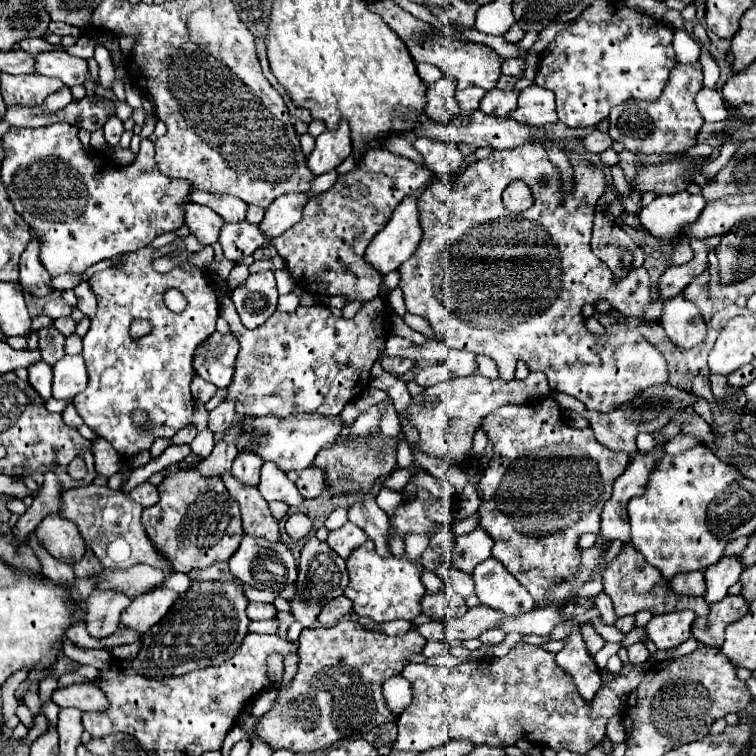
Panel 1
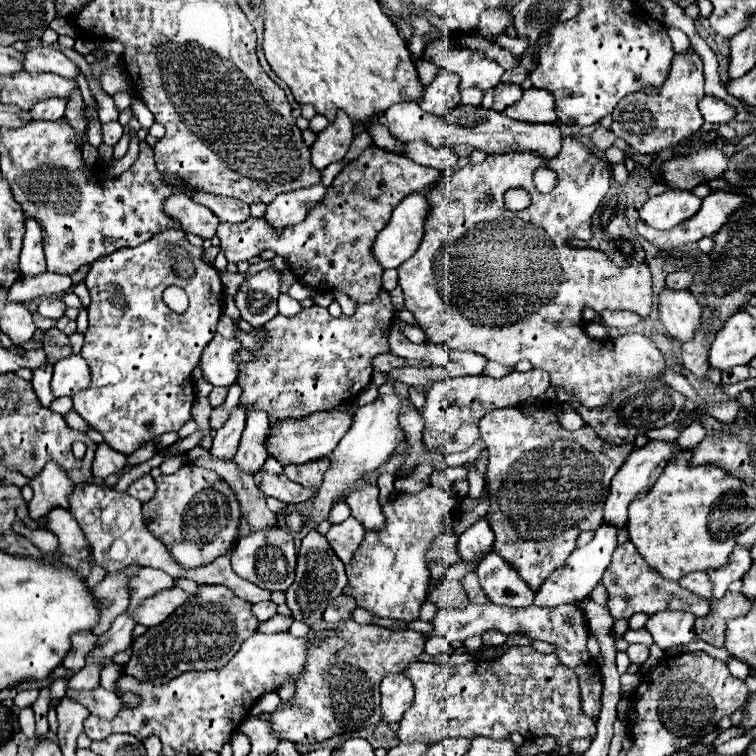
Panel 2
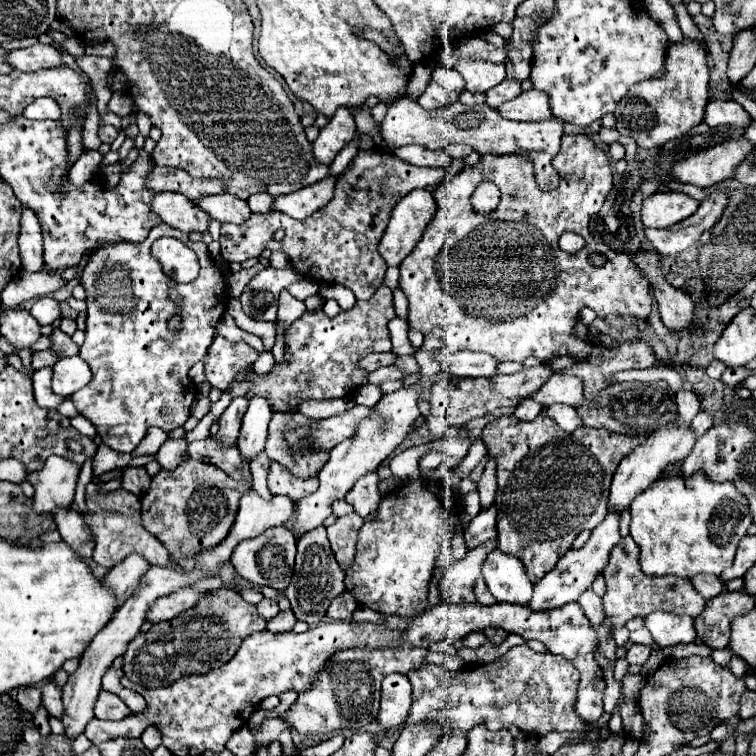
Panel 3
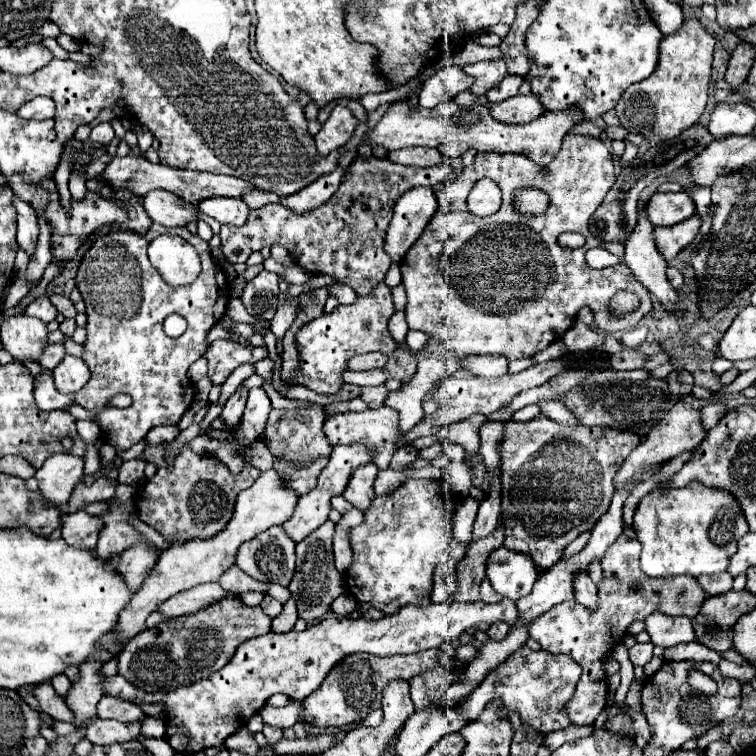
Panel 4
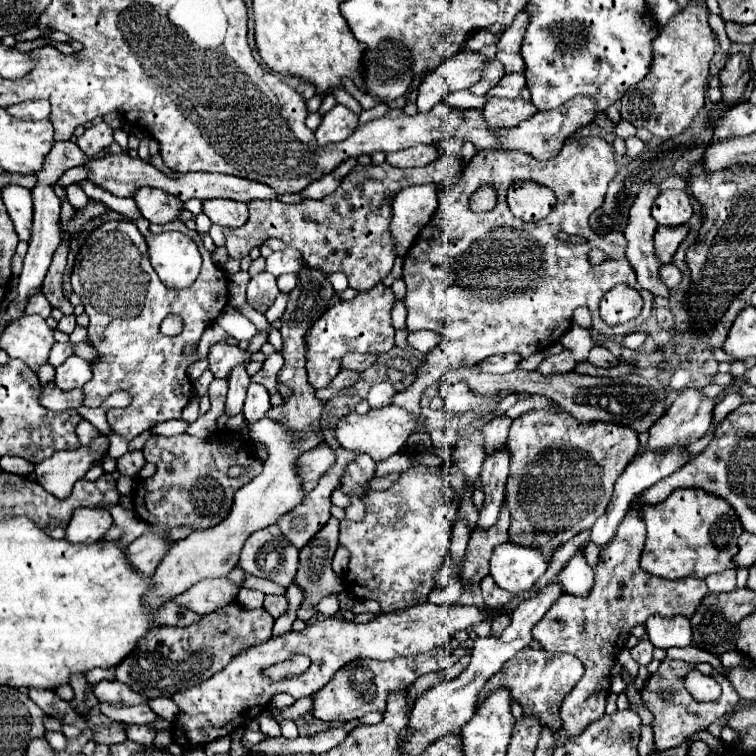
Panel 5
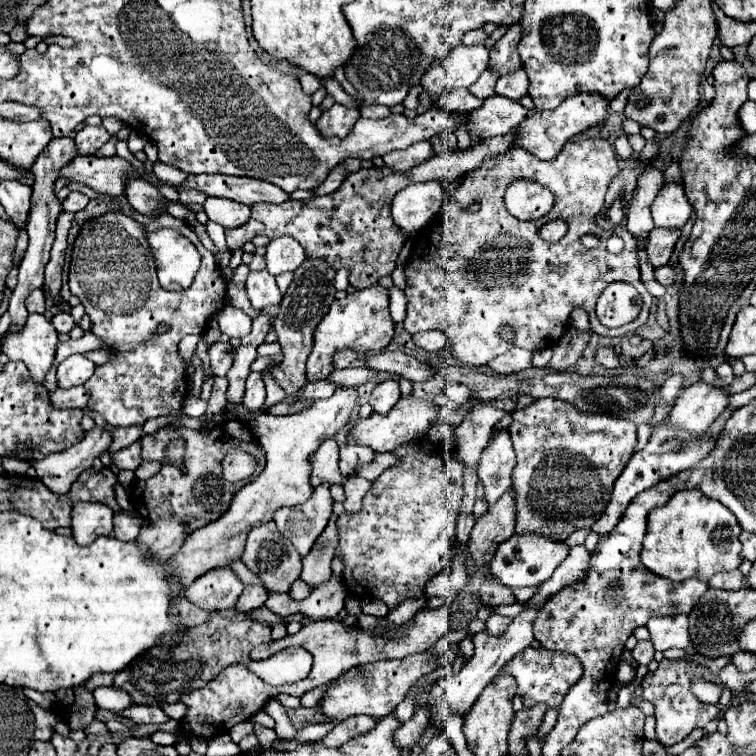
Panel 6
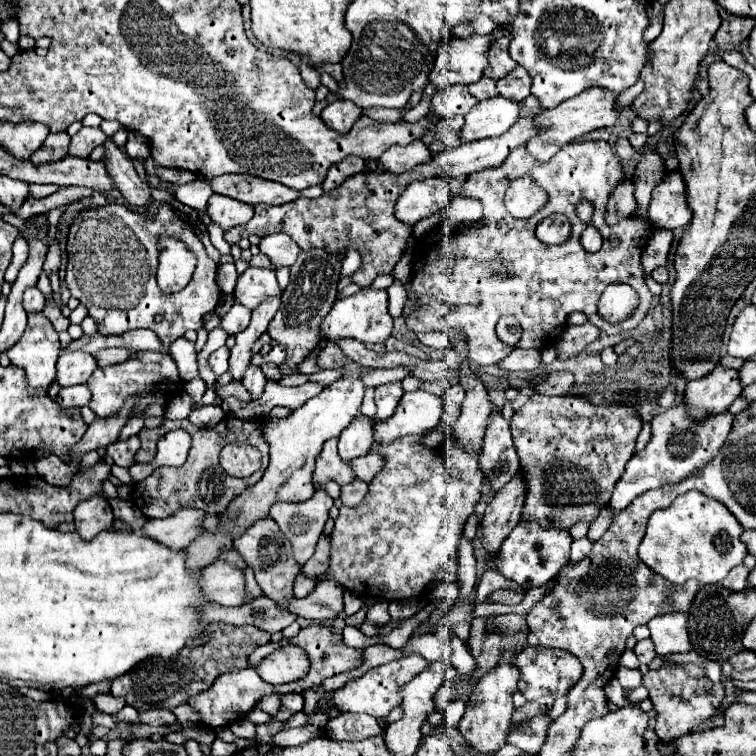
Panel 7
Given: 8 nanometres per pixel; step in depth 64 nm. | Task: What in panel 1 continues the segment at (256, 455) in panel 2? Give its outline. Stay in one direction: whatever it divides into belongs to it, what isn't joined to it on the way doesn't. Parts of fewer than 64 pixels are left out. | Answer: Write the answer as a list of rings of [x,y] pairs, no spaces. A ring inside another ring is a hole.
[[[240,452],[234,460],[232,476],[236,476],[236,480],[240,480],[242,484],[258,484],[260,468],[262,468],[260,456],[250,454],[250,452]]]

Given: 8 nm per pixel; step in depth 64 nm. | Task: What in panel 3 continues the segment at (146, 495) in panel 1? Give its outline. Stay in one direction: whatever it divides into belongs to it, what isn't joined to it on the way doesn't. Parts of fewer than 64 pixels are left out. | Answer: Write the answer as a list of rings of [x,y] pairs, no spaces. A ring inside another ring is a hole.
[[[126,468],[124,470],[124,482],[122,482],[122,488],[136,494],[136,496],[142,496],[148,492],[150,488],[150,476],[144,468]]]

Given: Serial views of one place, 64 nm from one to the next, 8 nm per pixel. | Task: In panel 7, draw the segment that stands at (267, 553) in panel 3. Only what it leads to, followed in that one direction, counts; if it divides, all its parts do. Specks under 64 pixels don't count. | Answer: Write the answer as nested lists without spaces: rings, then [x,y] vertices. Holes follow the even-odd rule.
[[[272,518],[260,520],[254,526],[250,526],[246,534],[236,540],[236,550],[240,552],[244,562],[254,570],[256,582],[272,602],[280,606],[284,600],[294,598],[292,584],[294,578],[300,574],[300,564],[296,564],[296,560],[292,558],[292,544],[288,544],[288,538],[282,534],[282,530]]]

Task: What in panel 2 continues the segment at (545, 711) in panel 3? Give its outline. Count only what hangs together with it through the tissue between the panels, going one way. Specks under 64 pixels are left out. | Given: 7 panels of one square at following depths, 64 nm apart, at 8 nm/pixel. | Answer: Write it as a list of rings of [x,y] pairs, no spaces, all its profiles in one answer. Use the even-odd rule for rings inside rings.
[[[510,646],[498,658],[470,660],[454,668],[416,662],[404,674],[412,680],[416,696],[400,720],[400,742],[436,744],[452,736],[506,740],[518,732],[524,738],[552,736],[558,746],[568,746],[574,738],[596,736],[598,720],[584,716],[580,708],[574,670],[560,664],[556,654],[540,654],[532,646]]]

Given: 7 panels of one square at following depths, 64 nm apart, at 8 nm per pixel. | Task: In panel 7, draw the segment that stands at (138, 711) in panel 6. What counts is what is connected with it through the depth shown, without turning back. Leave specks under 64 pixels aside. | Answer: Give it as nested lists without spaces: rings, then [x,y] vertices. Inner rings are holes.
[[[148,710],[148,712],[138,712],[140,714],[140,722],[148,724],[148,726],[168,726],[176,722],[176,716],[170,710]]]

